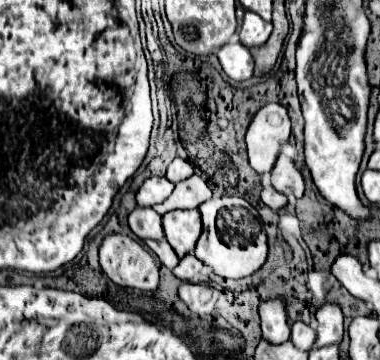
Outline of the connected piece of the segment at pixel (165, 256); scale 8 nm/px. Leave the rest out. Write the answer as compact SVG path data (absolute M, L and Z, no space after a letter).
M145 240L145 244L159 256L159 260L161 260L169 270L173 270L173 268L179 264L177 254L175 254L175 250L169 246L167 240Z

